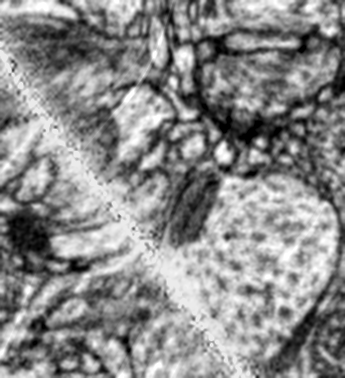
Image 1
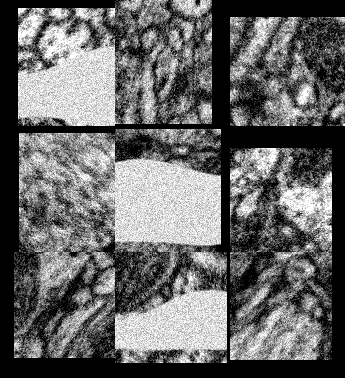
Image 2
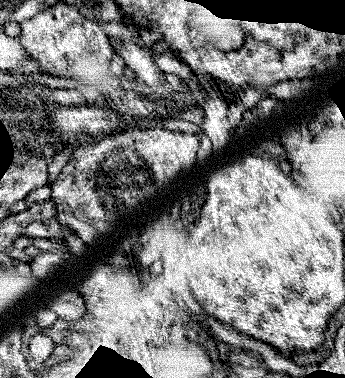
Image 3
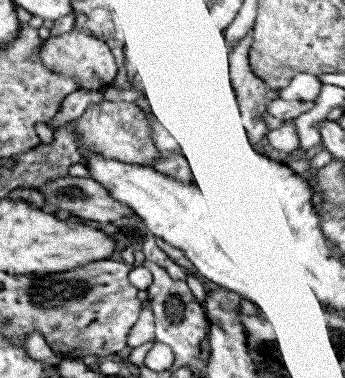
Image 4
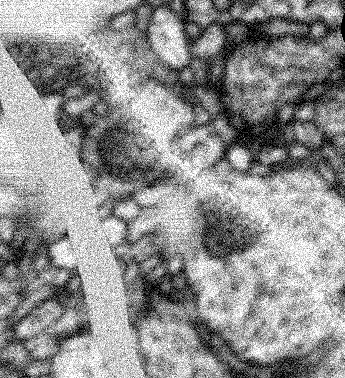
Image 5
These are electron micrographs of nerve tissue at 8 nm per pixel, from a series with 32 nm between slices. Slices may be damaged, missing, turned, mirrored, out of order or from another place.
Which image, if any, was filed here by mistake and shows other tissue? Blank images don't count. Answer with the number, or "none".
4

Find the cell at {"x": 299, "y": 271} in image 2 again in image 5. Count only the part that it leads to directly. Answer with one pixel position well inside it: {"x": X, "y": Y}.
{"x": 307, "y": 134}

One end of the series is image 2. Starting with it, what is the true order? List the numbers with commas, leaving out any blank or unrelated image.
2, 5, 1, 3

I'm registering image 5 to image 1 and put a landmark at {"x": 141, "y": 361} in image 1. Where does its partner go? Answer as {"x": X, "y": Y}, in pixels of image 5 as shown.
{"x": 147, "y": 343}

